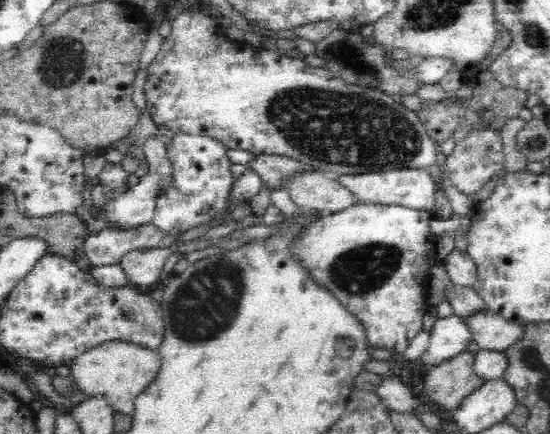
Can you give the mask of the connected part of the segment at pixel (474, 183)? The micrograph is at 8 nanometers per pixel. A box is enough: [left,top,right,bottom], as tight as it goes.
[446,128,505,197]

